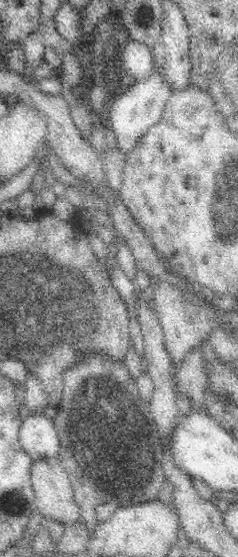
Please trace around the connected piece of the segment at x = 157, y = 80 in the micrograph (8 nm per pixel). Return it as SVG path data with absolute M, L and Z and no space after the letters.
M154 65L154 72L148 75L147 79L135 81L131 91L127 91L127 95L123 97L115 96L110 101L108 110L108 119L110 120L109 129L115 135L115 148L119 153L125 155L125 159L131 157L135 147L141 143L141 139L145 137L147 131L153 127L162 117L165 104L171 95L164 75L160 74L160 69Z

